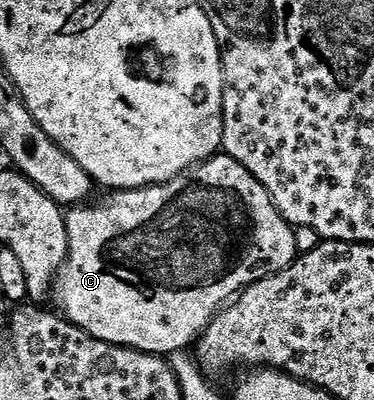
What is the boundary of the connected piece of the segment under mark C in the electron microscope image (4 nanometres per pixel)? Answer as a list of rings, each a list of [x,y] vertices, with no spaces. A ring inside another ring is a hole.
[[[223,153],[213,155],[204,163],[197,163],[195,167],[174,177],[169,183],[159,183],[153,187],[139,187],[133,191],[112,191],[105,195],[108,196],[105,197],[104,203],[98,204],[97,207],[81,205],[67,212],[70,249],[68,260],[64,262],[58,282],[55,284],[54,295],[55,298],[60,298],[59,310],[69,323],[90,333],[90,337],[98,341],[106,341],[110,345],[129,347],[147,355],[161,357],[191,348],[200,334],[208,328],[216,312],[221,310],[229,300],[239,295],[244,288],[286,269],[298,257],[294,228],[282,217],[282,213],[278,213],[270,193],[266,193],[264,186],[249,171],[242,169],[242,165],[234,161],[234,157]]]

